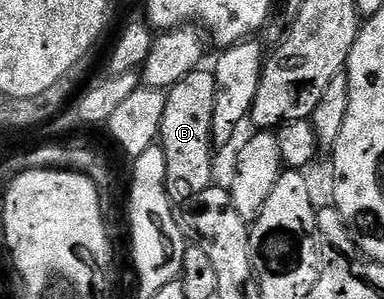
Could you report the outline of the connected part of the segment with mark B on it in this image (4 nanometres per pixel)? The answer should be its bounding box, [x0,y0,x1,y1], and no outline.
[158,68,215,204]

